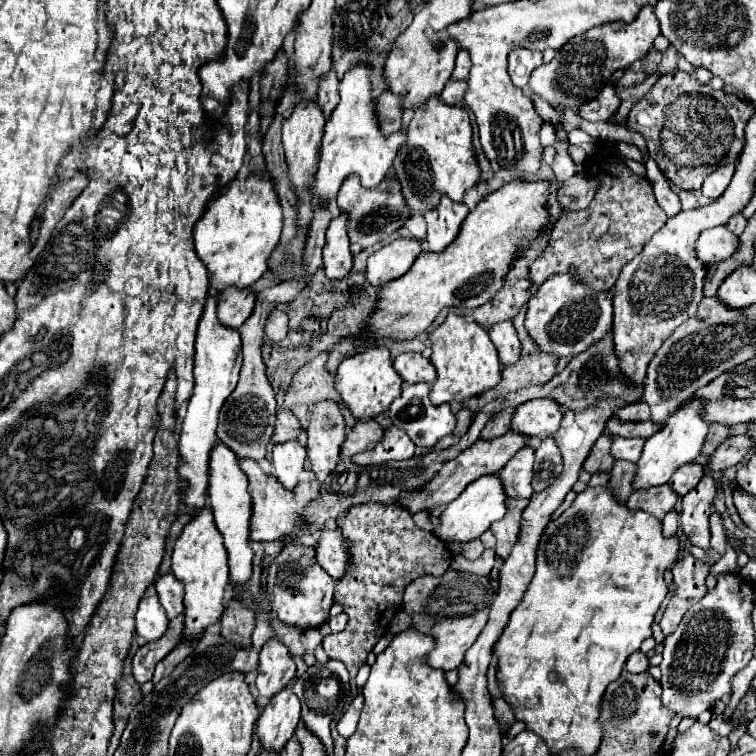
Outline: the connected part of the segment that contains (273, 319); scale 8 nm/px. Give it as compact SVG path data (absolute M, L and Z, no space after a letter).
M273 309L265 321L265 335L269 341L279 343L287 335L287 313Z

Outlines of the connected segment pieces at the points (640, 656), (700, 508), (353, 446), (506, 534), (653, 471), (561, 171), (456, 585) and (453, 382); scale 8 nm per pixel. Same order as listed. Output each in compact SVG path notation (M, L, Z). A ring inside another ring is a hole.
M633 651L625 663L625 669L629 673L645 673L649 671L649 659L643 651Z
M707 477L707 483L699 483L683 497L681 529L687 539L709 553L709 509L715 497L715 479Z
M371 419L371 421L357 421L357 425L351 429L347 439L341 445L343 457L353 457L361 451L371 451L383 435L383 429Z
M507 499L507 513L503 519L495 521L491 525L491 533L495 535L497 539L497 545L495 545L495 553L501 557L501 559L507 559L511 547L515 545L515 539L519 535L519 523L521 523L521 513L523 509L527 507L527 501L529 499Z
M701 399L687 401L669 419L669 423L667 423L667 427L663 431L655 433L651 439L645 441L643 455L637 461L637 471L635 471L635 477L631 481L635 491L657 487L657 485L665 485L677 467L681 467L685 463L693 463L695 457L701 455L701 447L703 447L705 435L709 431L709 423L705 423L701 419L701 409L703 409L703 401Z
M553 125L553 127L555 127L555 137L557 137L557 143L555 143L557 155L555 155L551 167L553 167L553 173L555 173L555 181L565 183L575 173L583 173L583 165L577 165L571 159L569 149L567 149L567 133L559 125Z
M451 569L443 577L419 577L407 587L403 597L403 609L409 613L413 621L411 625L419 633L435 639L435 649L427 655L429 667L451 671L463 663L467 649L475 643L487 623L491 599L495 599L495 591L489 585L489 577Z
M449 313L447 319L431 333L431 363L437 369L437 381L431 389L431 403L443 405L455 401L465 401L475 395L481 395L493 389L501 379L501 363L497 357L497 349L489 339L485 327L477 323L469 323L463 317Z

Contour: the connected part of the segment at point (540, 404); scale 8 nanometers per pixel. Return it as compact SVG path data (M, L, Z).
M533 399L515 409L511 429L529 437L553 437L563 417L561 405L553 399Z

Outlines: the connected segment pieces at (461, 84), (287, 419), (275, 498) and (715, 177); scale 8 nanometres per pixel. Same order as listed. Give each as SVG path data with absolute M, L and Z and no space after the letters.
M449 81L441 93L443 103L447 105L459 105L463 101L463 95L467 91L467 81Z
M279 411L275 433L273 433L273 443L285 443L287 439L297 439L299 433L301 433L301 427L299 427L297 417L291 411Z
M239 459L239 467L243 469L243 473L249 479L249 495L251 495L251 527L249 527L249 539L251 541L275 541L287 533L291 533L299 521L301 521L301 513L303 507L307 503L311 503L311 499L315 499L315 495L319 495L319 481L299 481L293 489L285 489L279 479L275 479L273 475L265 473L261 469L261 465L253 459Z
M727 163L727 165L721 165L719 169L715 169L703 183L701 191L705 197L709 199L717 199L723 195L723 191L727 189L727 185L731 183L731 177L735 173L735 163Z

